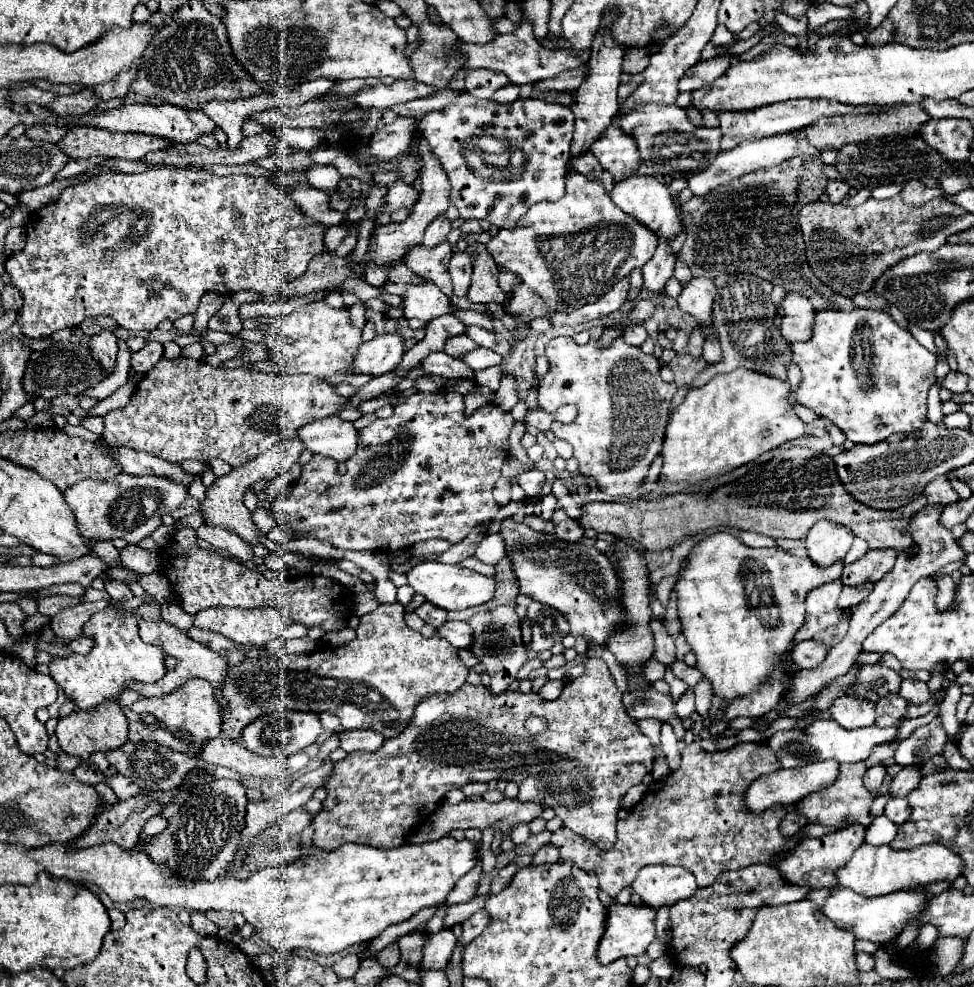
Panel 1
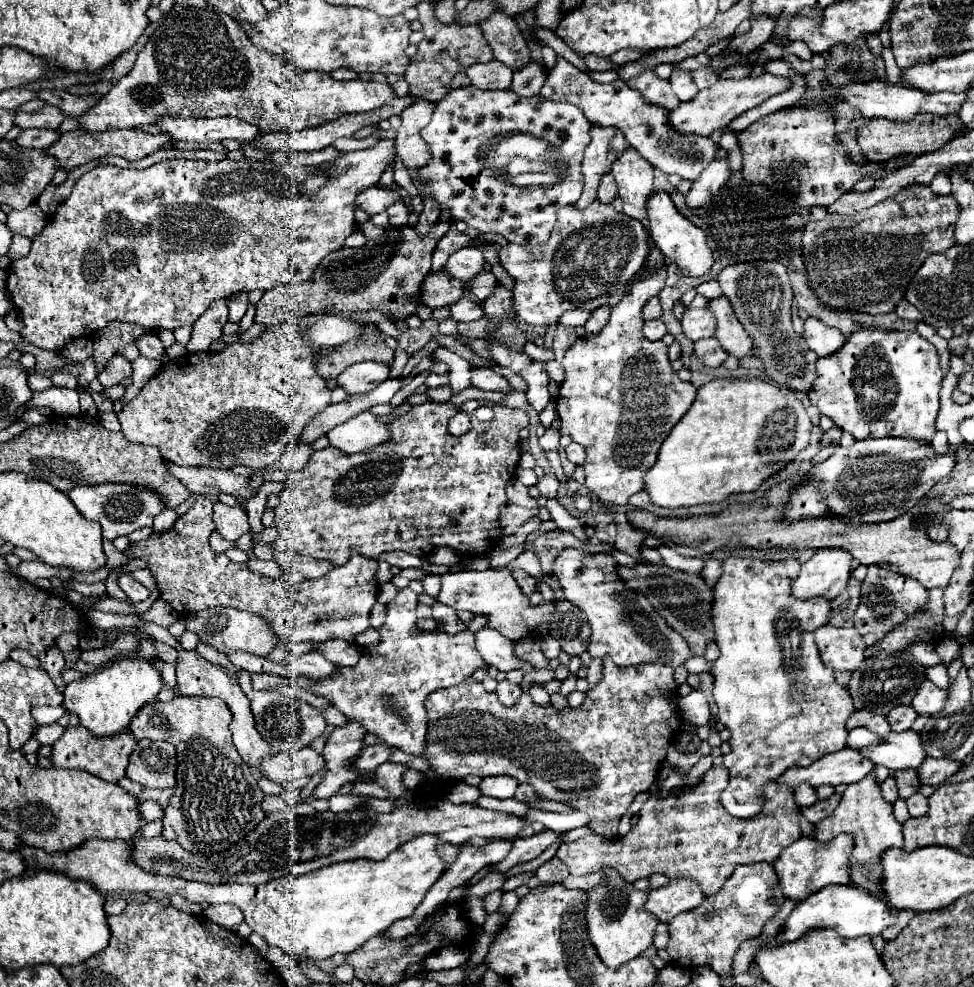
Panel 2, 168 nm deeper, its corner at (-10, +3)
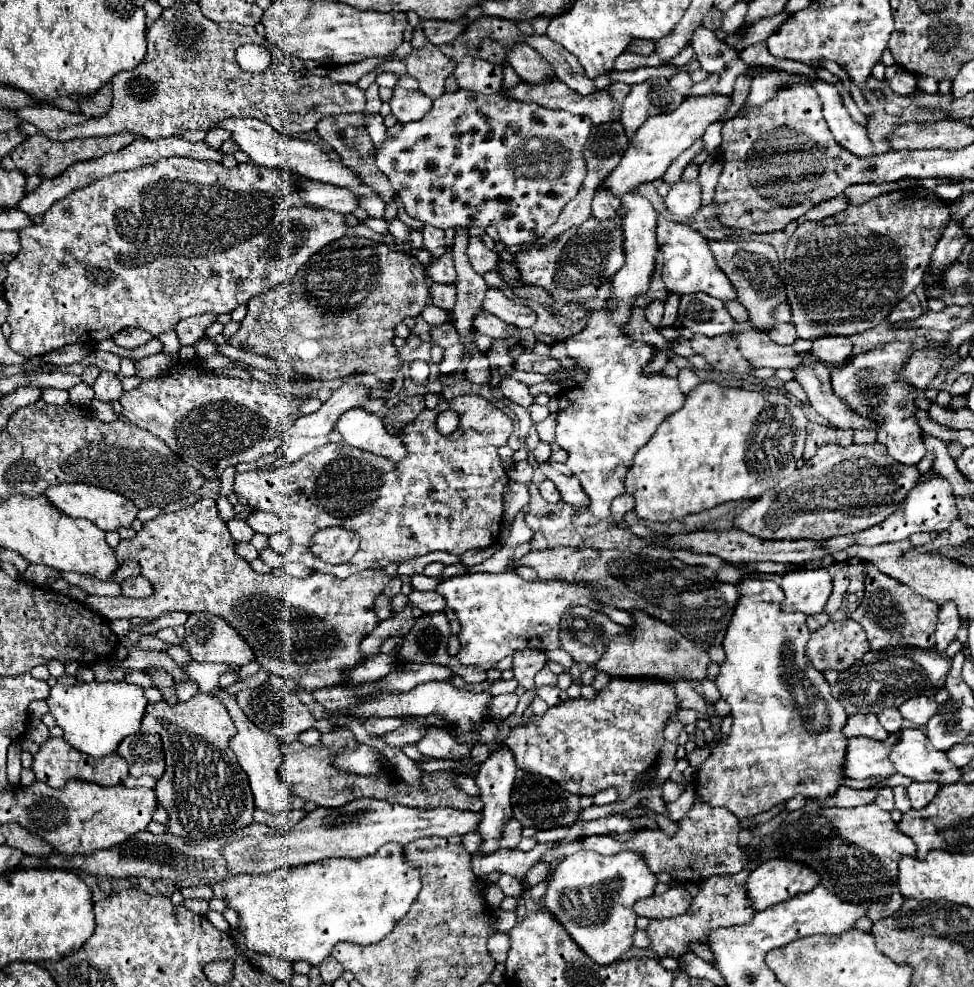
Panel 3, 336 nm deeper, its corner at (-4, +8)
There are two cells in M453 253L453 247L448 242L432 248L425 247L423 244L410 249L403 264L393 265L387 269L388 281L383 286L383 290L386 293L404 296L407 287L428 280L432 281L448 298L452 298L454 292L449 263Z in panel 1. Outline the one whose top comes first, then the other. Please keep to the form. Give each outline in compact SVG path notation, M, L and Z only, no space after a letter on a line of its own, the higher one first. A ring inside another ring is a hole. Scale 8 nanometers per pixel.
M444 242L428 248L424 244L412 248L405 256L403 265L417 273L419 277L432 281L448 298L454 295L453 284L449 273L449 263L453 257L453 247Z
M403 264L393 265L391 268L388 268L387 274L388 281L383 286L383 290L386 293L393 293L398 296L404 296L407 287L422 284L425 280Z

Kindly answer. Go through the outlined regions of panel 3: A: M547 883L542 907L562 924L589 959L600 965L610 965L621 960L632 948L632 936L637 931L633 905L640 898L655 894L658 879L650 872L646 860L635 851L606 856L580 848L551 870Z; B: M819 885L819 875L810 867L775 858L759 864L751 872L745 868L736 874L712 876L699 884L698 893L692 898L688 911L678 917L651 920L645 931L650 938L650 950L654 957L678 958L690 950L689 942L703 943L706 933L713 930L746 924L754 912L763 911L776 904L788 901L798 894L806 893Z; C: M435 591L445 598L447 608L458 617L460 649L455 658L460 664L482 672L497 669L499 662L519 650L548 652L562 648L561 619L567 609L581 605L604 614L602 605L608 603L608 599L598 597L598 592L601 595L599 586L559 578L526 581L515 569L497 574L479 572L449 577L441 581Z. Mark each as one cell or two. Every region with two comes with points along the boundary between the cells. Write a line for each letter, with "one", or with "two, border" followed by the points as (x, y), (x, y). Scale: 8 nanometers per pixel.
A: one
B: two, border (751, 872), (745, 879), (744, 887), (749, 905), (755, 911)
C: one

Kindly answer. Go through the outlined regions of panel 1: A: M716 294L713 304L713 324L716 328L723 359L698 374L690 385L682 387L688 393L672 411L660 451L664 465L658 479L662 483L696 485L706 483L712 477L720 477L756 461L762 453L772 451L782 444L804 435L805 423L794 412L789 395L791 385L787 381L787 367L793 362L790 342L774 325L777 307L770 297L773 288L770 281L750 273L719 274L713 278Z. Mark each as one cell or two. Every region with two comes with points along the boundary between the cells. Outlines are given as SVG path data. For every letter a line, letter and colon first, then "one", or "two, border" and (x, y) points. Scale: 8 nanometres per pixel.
A: two, border (786, 381), (738, 366), (730, 371), (714, 374), (699, 386), (692, 387), (688, 392)

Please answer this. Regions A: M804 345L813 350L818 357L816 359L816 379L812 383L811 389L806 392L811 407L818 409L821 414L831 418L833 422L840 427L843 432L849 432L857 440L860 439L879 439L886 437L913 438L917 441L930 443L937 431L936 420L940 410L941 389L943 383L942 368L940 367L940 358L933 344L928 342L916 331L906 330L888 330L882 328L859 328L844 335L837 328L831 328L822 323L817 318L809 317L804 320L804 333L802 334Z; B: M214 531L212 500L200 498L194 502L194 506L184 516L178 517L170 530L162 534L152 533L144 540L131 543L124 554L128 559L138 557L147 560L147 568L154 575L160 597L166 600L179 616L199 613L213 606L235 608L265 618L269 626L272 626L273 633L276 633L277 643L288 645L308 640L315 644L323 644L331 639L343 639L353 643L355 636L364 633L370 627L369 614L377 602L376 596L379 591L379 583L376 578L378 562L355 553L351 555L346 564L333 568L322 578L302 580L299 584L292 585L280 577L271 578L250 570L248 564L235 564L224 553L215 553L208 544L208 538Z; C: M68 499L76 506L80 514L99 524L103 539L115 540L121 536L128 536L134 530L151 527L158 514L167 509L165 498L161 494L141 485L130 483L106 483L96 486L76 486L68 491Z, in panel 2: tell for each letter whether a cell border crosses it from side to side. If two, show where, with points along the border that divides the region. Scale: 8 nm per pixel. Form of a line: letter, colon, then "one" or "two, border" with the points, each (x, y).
A: two, border (845, 335), (843, 343), (834, 353), (819, 357)
B: one
C: one

